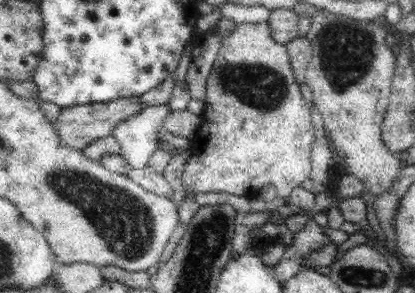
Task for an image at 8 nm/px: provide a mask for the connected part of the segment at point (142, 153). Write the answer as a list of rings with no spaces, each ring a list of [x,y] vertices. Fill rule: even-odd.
[[[168,104],[145,106],[141,114],[121,122],[113,136],[121,145],[121,157],[131,168],[145,168],[148,160],[158,148],[158,131],[171,110]]]

